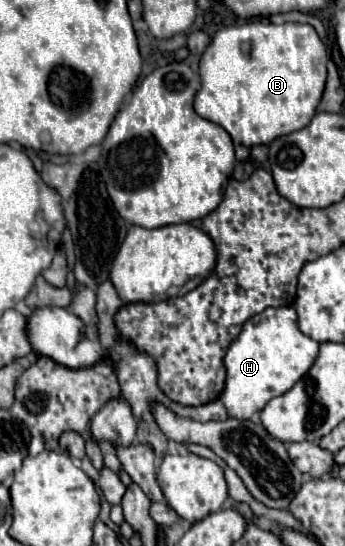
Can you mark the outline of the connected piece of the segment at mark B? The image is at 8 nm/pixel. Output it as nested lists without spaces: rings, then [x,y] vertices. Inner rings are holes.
[[[250,21],[220,29],[200,59],[202,87],[194,109],[224,127],[234,145],[254,147],[304,129],[316,115],[326,85],[326,49],[312,25]]]

